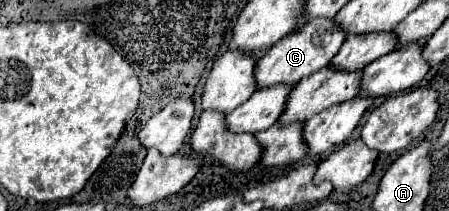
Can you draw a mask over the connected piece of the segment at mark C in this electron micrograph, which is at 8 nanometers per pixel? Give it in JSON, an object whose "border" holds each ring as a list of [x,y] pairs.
{"border":[[[311,20],[303,30],[285,36],[271,50],[267,50],[265,56],[257,60],[255,72],[253,72],[257,90],[271,88],[277,84],[287,84],[287,86],[299,84],[299,80],[311,76],[319,68],[325,68],[331,56],[335,56],[335,52],[341,48],[343,40],[345,40],[345,34],[335,28],[333,20]]]}

